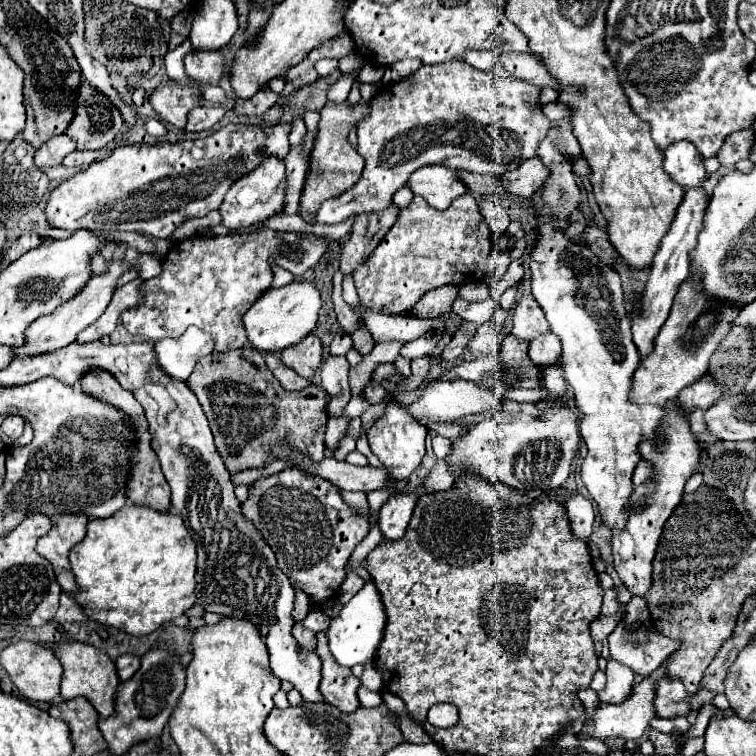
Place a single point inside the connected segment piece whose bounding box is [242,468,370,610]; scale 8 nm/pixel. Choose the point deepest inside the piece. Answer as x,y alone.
312,531

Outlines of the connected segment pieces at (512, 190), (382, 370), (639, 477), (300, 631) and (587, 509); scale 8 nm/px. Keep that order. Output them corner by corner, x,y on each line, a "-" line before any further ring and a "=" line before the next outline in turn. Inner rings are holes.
532,158
528,162
522,162
520,168
498,176
496,186
512,196
530,198
536,192
536,186
540,186
540,182
544,182
546,176
548,168
538,158
=
383,363
378,365
376,370
373,372
372,381
380,385
381,381
383,381
384,379
397,374
398,371
396,370
396,366
394,366
394,363
=
640,460
640,462
636,464
634,474
632,474
632,482
634,482
634,486
638,486
638,484
642,484
646,478
650,478
650,474
652,474
652,466
650,466
648,462
=
294,626
292,628
292,636
296,640
296,644
302,648
302,650
308,650
308,652
314,652
316,650
316,634
312,630
306,630
304,626
=
576,494
566,502
566,514
570,520
570,530
576,538
588,542
592,536
592,524
594,524
594,508
588,498
582,498

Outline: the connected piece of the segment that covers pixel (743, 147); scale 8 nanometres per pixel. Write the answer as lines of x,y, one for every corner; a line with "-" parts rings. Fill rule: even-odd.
742,130
742,132
734,132
730,134
722,148
718,150
718,160
724,168
732,168
740,158
748,156
748,150
752,146
752,132
750,130

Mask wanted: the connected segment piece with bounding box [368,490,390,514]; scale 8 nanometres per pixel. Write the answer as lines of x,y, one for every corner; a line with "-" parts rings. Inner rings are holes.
376,490
372,494
368,494
368,502
370,502
370,508
374,510
374,514
378,514
378,508
388,500
388,492
386,490

